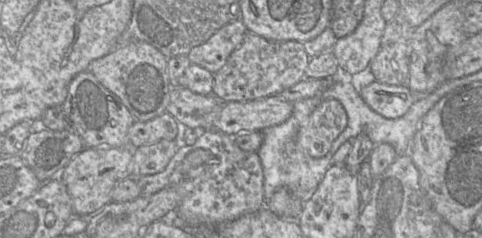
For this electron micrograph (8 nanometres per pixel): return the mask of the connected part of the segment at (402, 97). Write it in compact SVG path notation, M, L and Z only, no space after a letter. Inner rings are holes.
M376 80L360 89L360 95L372 110L388 119L400 118L415 102L407 85L388 85Z

